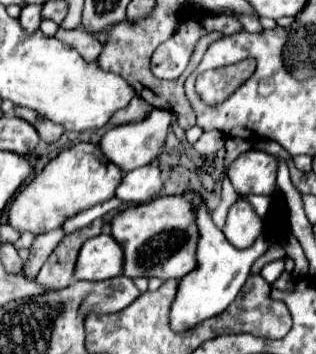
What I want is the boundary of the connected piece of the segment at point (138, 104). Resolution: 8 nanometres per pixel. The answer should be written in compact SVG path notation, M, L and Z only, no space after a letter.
M134 97L130 101L130 105L122 111L118 111L110 123L112 125L122 125L122 123L130 123L130 121L142 121L142 119L148 117L150 111L152 111L152 105L148 105L142 97Z

